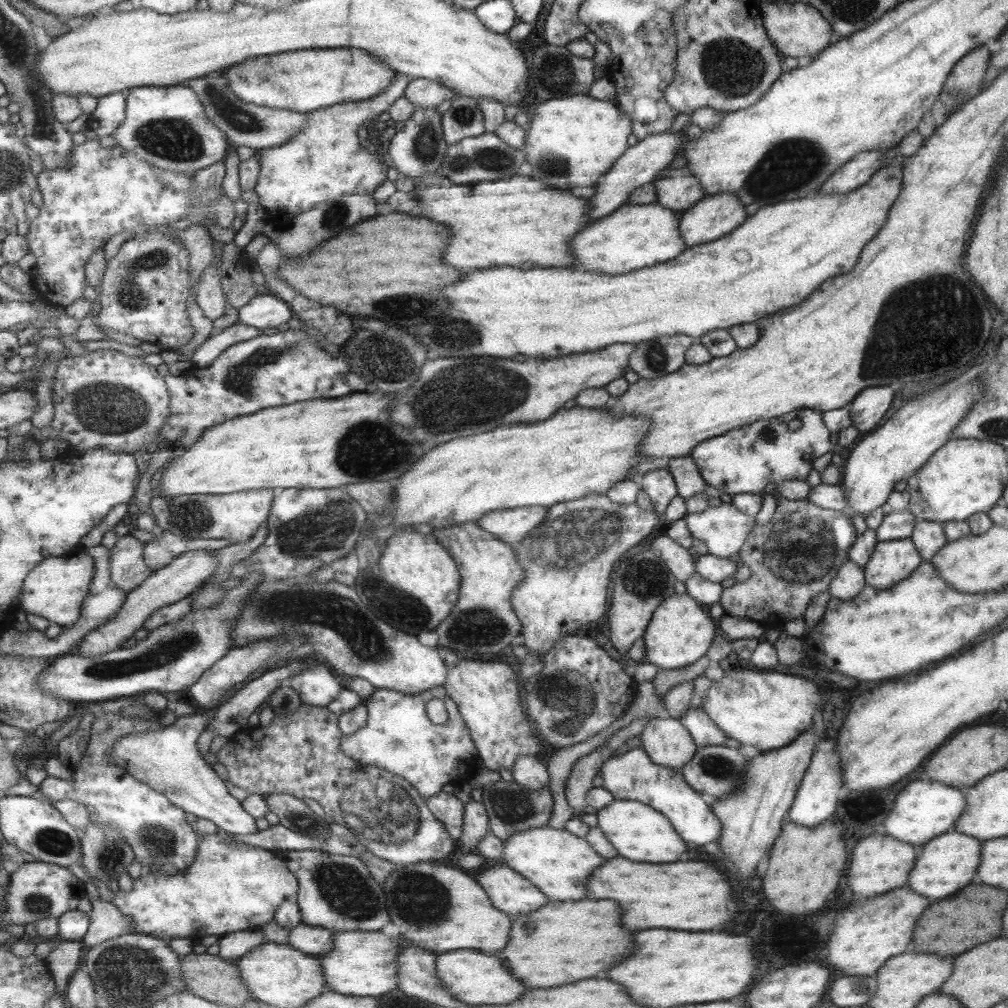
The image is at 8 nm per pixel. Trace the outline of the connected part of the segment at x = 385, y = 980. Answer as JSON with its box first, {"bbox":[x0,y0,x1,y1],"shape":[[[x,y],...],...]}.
{"bbox":[318,931,414,996],"shape":[[[339,931],[336,947],[328,953],[318,955],[323,965],[331,991],[353,996],[386,996],[400,988],[400,953],[406,943],[414,943],[404,934],[388,936],[381,931]]]}

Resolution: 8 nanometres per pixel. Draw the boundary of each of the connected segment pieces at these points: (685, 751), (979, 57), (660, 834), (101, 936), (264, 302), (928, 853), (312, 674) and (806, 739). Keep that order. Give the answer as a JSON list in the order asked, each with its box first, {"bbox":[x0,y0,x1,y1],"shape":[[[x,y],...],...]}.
[{"bbox":[639,716,698,771],"shape":[[[672,716],[650,719],[650,723],[639,736],[642,740],[641,747],[651,757],[652,762],[671,770],[680,771],[698,748],[680,719]]]},{"bbox":[939,44,991,108],"shape":[[[982,44],[955,64],[939,96],[943,104],[956,108],[960,98],[966,96],[974,85],[980,85],[987,75],[991,55],[989,48],[989,44]]]},{"bbox":[597,799,688,862],"shape":[[[614,799],[606,808],[597,812],[598,828],[604,832],[610,844],[616,848],[620,856],[636,862],[676,862],[688,850],[688,844],[676,832],[672,823],[664,814],[651,805],[637,800]]]},{"bbox":[83,897,138,950],"shape":[[[99,897],[93,904],[91,928],[83,938],[87,950],[118,936],[138,932],[134,918],[123,914],[113,901],[107,902]]]},{"bbox":[240,289,297,332],"shape":[[[266,289],[240,311],[241,322],[250,325],[258,332],[284,329],[287,322],[297,317],[290,303]]]},{"bbox":[908,830,982,901],"shape":[[[956,830],[935,836],[934,840],[926,843],[922,848],[922,854],[916,858],[916,864],[910,872],[908,886],[914,892],[932,900],[939,901],[954,896],[960,888],[968,886],[974,880],[976,868],[982,859],[982,843],[980,839]]]},{"bbox":[289,663,345,707],"shape":[[[325,663],[308,667],[289,684],[300,692],[305,703],[325,707],[336,701],[345,689],[334,670]]]},{"bbox":[712,724,816,878],"shape":[[[812,724],[789,745],[758,753],[745,767],[742,785],[734,793],[720,797],[712,804],[712,810],[722,824],[717,842],[724,858],[732,864],[736,862],[736,870],[742,878],[754,876],[756,866],[764,856],[768,856],[774,840],[780,836],[782,824],[788,818],[796,791],[812,760],[814,744],[816,728]]]}]

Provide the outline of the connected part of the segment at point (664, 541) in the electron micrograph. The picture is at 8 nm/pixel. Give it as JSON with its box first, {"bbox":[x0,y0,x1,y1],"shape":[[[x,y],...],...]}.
{"bbox":[649,534,697,582],"shape":[[[662,534],[649,542],[652,551],[664,560],[676,580],[686,582],[694,573],[697,557],[692,552],[674,542],[668,535]]]}

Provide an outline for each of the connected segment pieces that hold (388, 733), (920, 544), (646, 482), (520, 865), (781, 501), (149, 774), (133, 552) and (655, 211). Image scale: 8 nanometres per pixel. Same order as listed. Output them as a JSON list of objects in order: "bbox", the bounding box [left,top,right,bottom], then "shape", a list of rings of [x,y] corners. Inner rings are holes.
[{"bbox":[344,687,479,799],"shape":[[[434,687],[418,694],[377,689],[366,705],[370,720],[358,732],[345,735],[344,752],[364,764],[380,766],[407,778],[427,799],[444,792],[446,784],[463,782],[468,770],[477,764],[479,748],[471,728],[464,719],[459,701],[446,687]],[[434,699],[442,699],[448,705],[452,719],[446,725],[436,724],[428,712],[428,704]]]},{"bbox":[910,520,949,562],"shape":[[[924,520],[917,522],[910,538],[916,546],[917,552],[923,561],[930,562],[931,559],[949,541],[944,533],[943,523]]]},{"bbox":[640,469,679,526],"shape":[[[668,469],[651,470],[644,474],[640,488],[644,489],[647,496],[652,500],[653,508],[660,520],[660,526],[666,519],[664,512],[666,512],[670,502],[679,496],[675,478]]]},{"bbox":[502,827,607,900],"shape":[[[538,827],[520,832],[506,841],[502,863],[523,873],[538,888],[554,900],[582,900],[588,898],[588,878],[607,860],[592,848],[587,838],[566,829]]]},{"bbox":[720,498,857,626],"shape":[[[777,498],[774,517],[763,526],[756,525],[739,551],[739,563],[750,568],[750,577],[736,582],[722,591],[720,604],[727,615],[754,620],[764,626],[783,625],[804,616],[814,595],[830,588],[838,569],[849,560],[849,551],[856,542],[857,533],[847,511],[821,508],[805,500]]]},{"bbox":[111,712,261,836],"shape":[[[194,712],[180,717],[176,723],[162,727],[158,731],[126,735],[114,745],[111,764],[119,765],[138,780],[163,792],[186,812],[213,821],[224,832],[242,836],[258,834],[261,830],[257,818],[248,812],[243,800],[231,792],[228,788],[228,780],[224,780],[212,768],[212,758],[200,752],[200,748],[196,745],[200,736],[208,730],[210,723],[212,717],[209,714],[199,717]]]},{"bbox":[113,535,155,593],"shape":[[[126,535],[120,537],[118,545],[113,549],[113,578],[118,586],[128,590],[129,593],[140,588],[146,579],[155,573],[147,565],[145,548],[145,542],[140,542],[132,535]]]},{"bbox":[572,202,688,276],"shape":[[[658,202],[626,203],[611,215],[588,223],[588,227],[574,238],[572,250],[578,258],[576,266],[582,266],[588,272],[618,276],[675,259],[688,247],[680,236],[680,217],[681,212]]]}]

